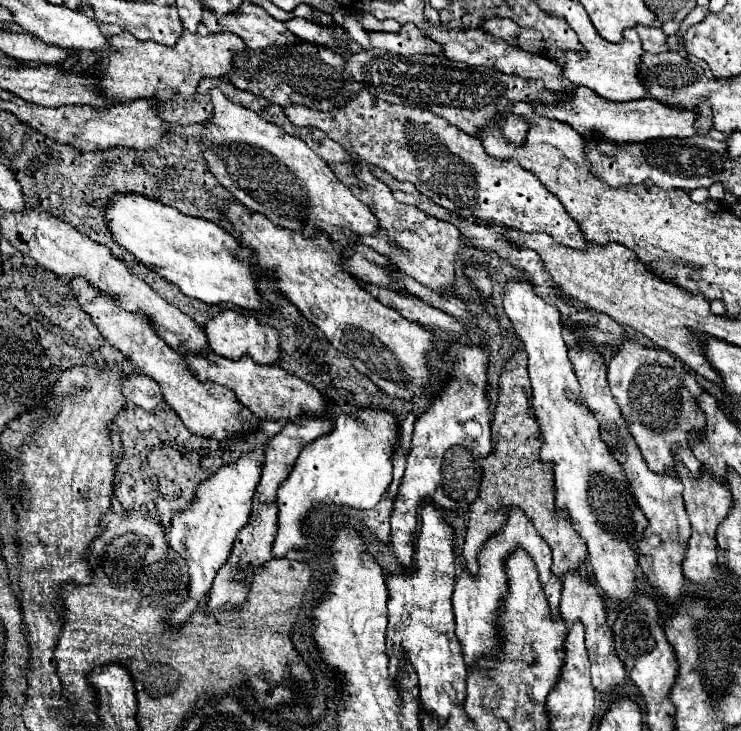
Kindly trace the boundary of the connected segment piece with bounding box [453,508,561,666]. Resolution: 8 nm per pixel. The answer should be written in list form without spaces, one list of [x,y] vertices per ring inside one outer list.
[[[509,508],[509,516],[507,522],[503,524],[503,528],[499,532],[495,532],[481,548],[477,562],[479,562],[479,570],[475,574],[471,574],[467,568],[463,568],[461,576],[455,580],[455,592],[453,592],[453,612],[455,612],[455,622],[457,622],[457,638],[463,646],[463,658],[465,664],[471,666],[473,662],[477,662],[481,656],[497,650],[499,638],[497,638],[497,626],[493,624],[497,614],[499,614],[499,606],[501,606],[501,598],[503,594],[507,594],[507,576],[505,576],[505,568],[503,568],[503,560],[515,550],[515,548],[523,548],[529,552],[529,556],[535,560],[537,570],[539,570],[539,580],[545,588],[549,606],[551,606],[551,614],[559,616],[559,600],[561,600],[561,578],[555,576],[551,572],[551,548],[547,546],[547,542],[537,534],[533,522],[525,516],[525,512],[521,508]]]

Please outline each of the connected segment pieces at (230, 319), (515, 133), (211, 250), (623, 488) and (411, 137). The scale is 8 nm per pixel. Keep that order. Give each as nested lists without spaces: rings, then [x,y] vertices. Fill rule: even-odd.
[[[223,310],[217,316],[209,318],[203,332],[207,336],[209,348],[223,358],[237,360],[243,354],[249,354],[257,364],[275,364],[279,360],[277,332],[271,326],[265,326],[265,324],[257,322],[249,314],[241,314],[241,312],[235,312],[235,310]]]
[[[523,120],[523,126],[519,126],[519,128],[503,128],[503,136],[509,142],[513,142],[513,144],[523,144],[525,142],[525,136],[527,136],[525,120]]]
[[[115,194],[105,206],[105,224],[113,240],[131,252],[149,270],[175,284],[189,298],[207,304],[231,302],[245,310],[265,312],[267,302],[259,296],[251,272],[251,252],[241,248],[239,242],[221,226],[179,212],[173,206],[161,204],[141,194]]]
[[[523,278],[507,282],[503,308],[529,356],[527,368],[533,390],[531,406],[539,424],[539,438],[543,442],[541,460],[555,464],[557,508],[567,510],[575,530],[585,538],[599,588],[617,600],[631,598],[637,594],[635,570],[639,554],[635,550],[635,542],[643,538],[641,532],[647,528],[647,518],[627,488],[627,476],[623,476],[623,468],[613,460],[607,444],[603,444],[599,438],[599,422],[587,408],[583,408],[583,404],[579,404],[579,400],[571,400],[567,396],[577,394],[579,384],[575,380],[573,364],[567,358],[567,346],[561,336],[563,328],[559,310],[541,300],[533,292],[533,284]]]
[[[361,90],[359,96],[355,96],[347,102],[347,106],[333,108],[331,112],[315,112],[313,108],[289,104],[285,108],[285,114],[297,126],[315,126],[315,128],[323,130],[331,140],[341,144],[345,150],[353,152],[361,162],[365,162],[369,166],[377,166],[401,182],[415,184],[415,188],[421,194],[425,194],[429,200],[433,200],[437,206],[457,212],[459,216],[487,218],[493,222],[501,222],[507,228],[515,228],[515,230],[523,230],[523,232],[545,232],[563,246],[569,246],[575,250],[587,248],[587,240],[581,234],[579,224],[567,214],[567,210],[557,200],[557,196],[553,196],[539,182],[539,178],[535,174],[521,168],[521,164],[517,164],[517,160],[509,158],[509,166],[507,166],[507,162],[503,162],[501,158],[489,156],[483,150],[483,144],[479,138],[465,134],[463,130],[455,128],[453,124],[449,124],[447,120],[443,120],[441,116],[435,116],[433,112],[429,112],[425,108],[389,104],[389,102],[383,102],[375,96],[371,96],[367,90]]]

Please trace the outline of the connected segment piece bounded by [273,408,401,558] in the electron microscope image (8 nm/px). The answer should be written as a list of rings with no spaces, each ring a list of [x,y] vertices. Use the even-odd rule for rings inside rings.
[[[383,408],[339,414],[331,434],[307,444],[289,478],[279,488],[279,530],[273,544],[277,558],[305,546],[301,526],[305,514],[319,502],[337,502],[351,508],[373,508],[387,492],[393,478],[393,456],[401,448],[401,426]]]

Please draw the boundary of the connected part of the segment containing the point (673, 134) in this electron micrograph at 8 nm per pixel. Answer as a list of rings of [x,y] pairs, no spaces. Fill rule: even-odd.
[[[577,86],[569,98],[563,98],[557,106],[535,104],[535,112],[547,118],[555,118],[571,124],[581,136],[599,136],[609,142],[647,142],[655,138],[693,138],[697,136],[695,120],[697,112],[683,112],[679,108],[667,108],[655,98],[643,98],[635,102],[611,102],[585,86]]]

